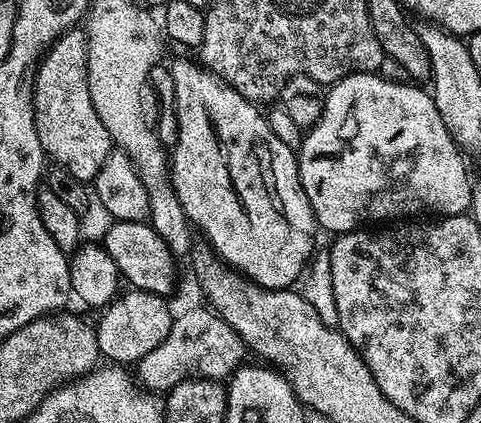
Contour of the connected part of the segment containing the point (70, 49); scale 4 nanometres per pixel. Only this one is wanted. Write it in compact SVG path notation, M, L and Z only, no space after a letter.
M73 28L62 34L46 50L45 57L38 62L34 75L34 122L36 135L40 135L43 154L53 164L64 171L76 175L76 179L87 183L93 182L94 176L104 167L104 159L112 151L112 142L104 123L100 123L100 115L96 115L96 107L92 107L92 95L88 91L88 43L83 30Z

